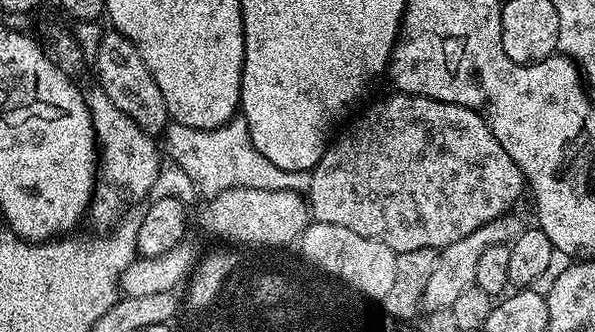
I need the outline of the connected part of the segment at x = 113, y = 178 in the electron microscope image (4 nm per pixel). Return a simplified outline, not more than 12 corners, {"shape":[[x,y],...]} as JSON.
{"shape":[[99,85],[94,226],[156,187],[162,151]]}

